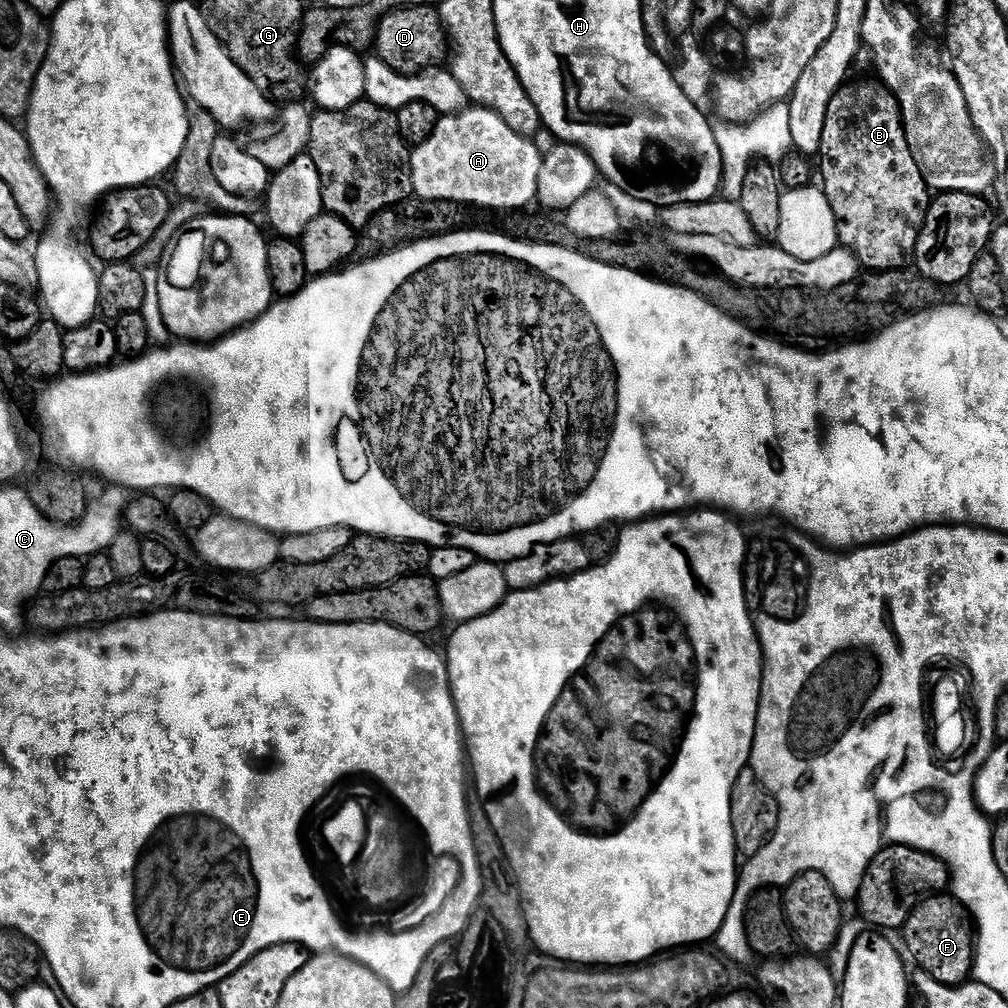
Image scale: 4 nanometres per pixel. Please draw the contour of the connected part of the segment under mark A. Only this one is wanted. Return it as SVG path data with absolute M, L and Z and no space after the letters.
M473 107L463 114L441 115L434 134L426 142L411 149L412 190L422 200L452 200L461 206L481 204L484 208L524 208L537 199L538 174L542 152L532 145L527 136L506 126L497 112L489 108Z

